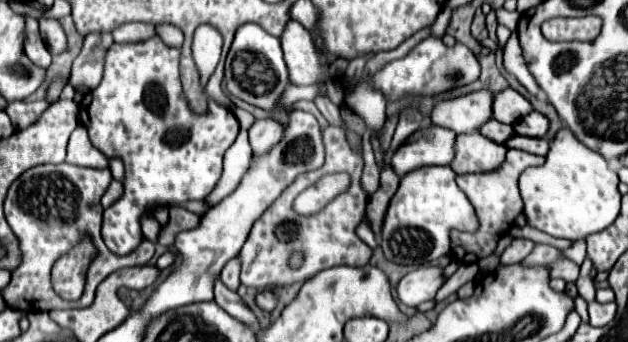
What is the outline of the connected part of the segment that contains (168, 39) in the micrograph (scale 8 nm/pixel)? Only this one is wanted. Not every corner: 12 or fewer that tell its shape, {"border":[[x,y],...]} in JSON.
{"border":[[159,25],[157,35],[169,47],[181,47],[183,33],[173,25]]}

